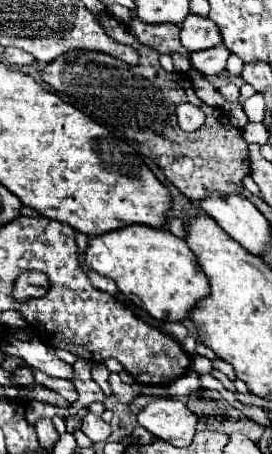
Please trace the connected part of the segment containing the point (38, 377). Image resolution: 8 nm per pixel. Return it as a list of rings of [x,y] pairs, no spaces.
[[[32,370],[32,376],[34,376],[34,380],[36,380],[38,384],[42,384],[42,386],[46,386],[48,390],[54,390],[54,392],[58,392],[62,398],[66,398],[68,404],[74,404],[74,402],[78,400],[76,390],[72,388],[72,382],[70,382],[70,380],[52,378],[52,376],[48,376],[48,374],[40,372],[40,370]]]

